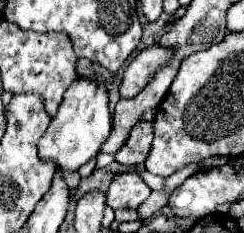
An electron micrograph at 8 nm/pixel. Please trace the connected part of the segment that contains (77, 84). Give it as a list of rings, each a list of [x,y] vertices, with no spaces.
[[[80,77],[76,79],[58,107],[56,117],[52,117],[48,129],[38,141],[38,153],[44,161],[52,161],[62,171],[78,171],[84,163],[100,153],[102,143],[110,135],[112,117],[108,111],[108,89],[104,81]]]

